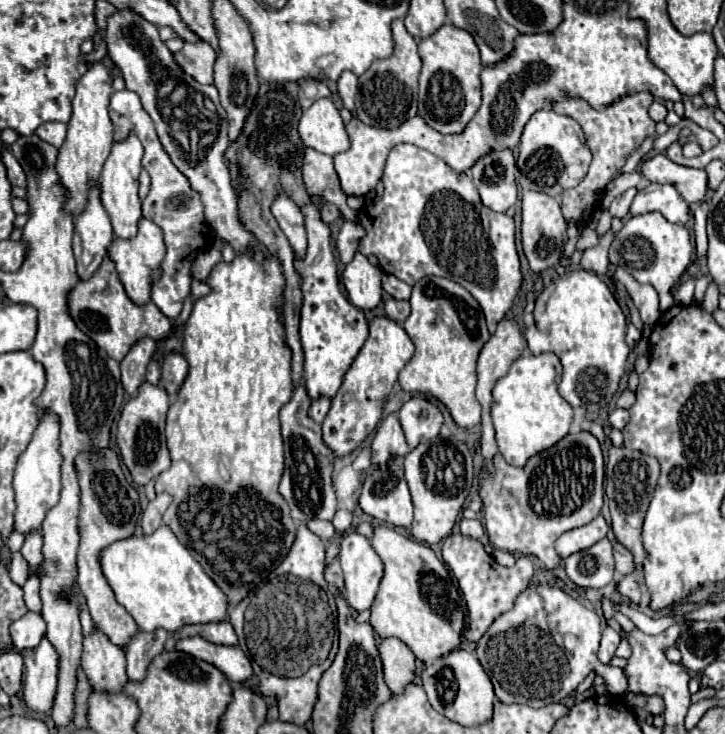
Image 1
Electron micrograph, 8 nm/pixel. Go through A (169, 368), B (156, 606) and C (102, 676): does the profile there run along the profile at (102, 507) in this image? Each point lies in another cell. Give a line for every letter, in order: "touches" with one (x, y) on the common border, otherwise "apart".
A: apart
B: touches (109, 584)
C: touches (110, 639)

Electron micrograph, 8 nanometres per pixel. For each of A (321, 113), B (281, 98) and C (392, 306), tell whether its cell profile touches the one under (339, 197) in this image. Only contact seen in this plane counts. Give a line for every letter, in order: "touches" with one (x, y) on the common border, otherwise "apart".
A: touches (318, 151)
B: touches (301, 172)
C: apart

